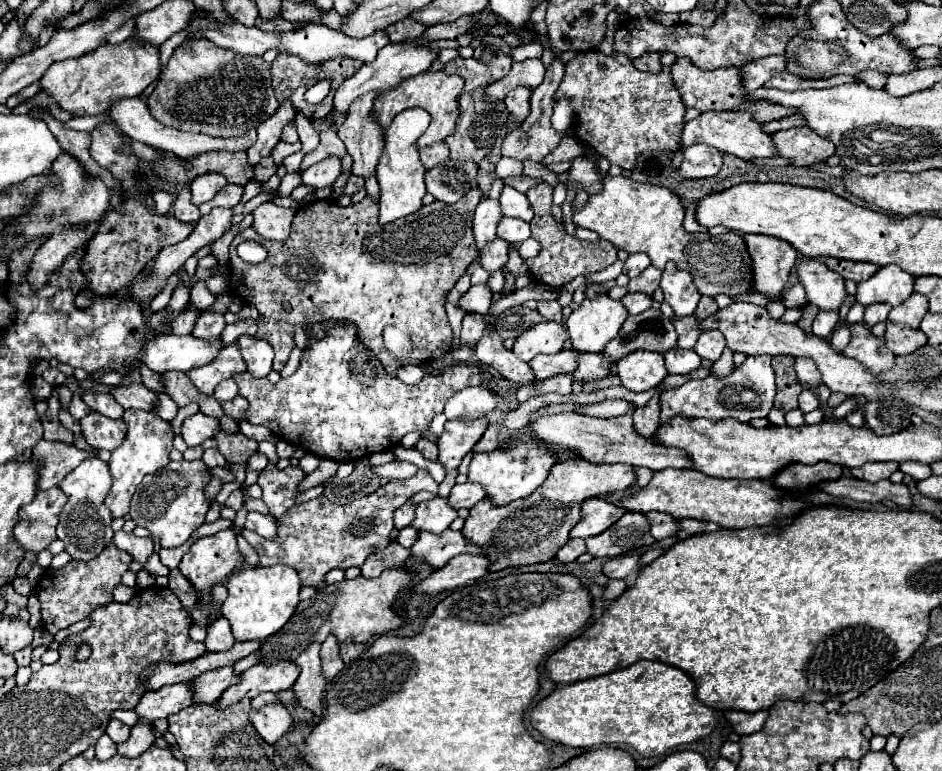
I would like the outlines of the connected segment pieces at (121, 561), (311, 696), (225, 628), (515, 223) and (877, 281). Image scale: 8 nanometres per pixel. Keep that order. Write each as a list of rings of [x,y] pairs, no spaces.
[[[108,544],[96,558],[88,562],[70,562],[64,568],[52,572],[46,570],[44,578],[38,582],[38,598],[42,604],[42,626],[50,634],[56,634],[78,620],[88,618],[92,608],[98,608],[100,604],[112,602],[112,590],[120,584],[122,574],[128,570],[132,562],[130,554],[124,554],[122,550],[116,550],[116,546]]]
[[[308,646],[308,650],[296,658],[296,666],[300,668],[300,676],[292,686],[296,706],[312,712],[316,718],[322,718],[326,680],[320,670],[320,646]]]
[[[218,618],[210,624],[208,638],[204,644],[206,644],[208,652],[224,652],[224,650],[232,648],[234,642],[236,642],[236,638],[232,636],[230,622],[226,618]]]
[[[504,216],[498,222],[498,238],[512,242],[512,244],[522,244],[530,236],[530,224],[520,220],[520,218],[508,218]]]
[[[884,266],[872,278],[858,284],[856,300],[864,306],[878,302],[898,306],[914,292],[912,286],[914,278],[908,272],[900,270],[898,266]]]

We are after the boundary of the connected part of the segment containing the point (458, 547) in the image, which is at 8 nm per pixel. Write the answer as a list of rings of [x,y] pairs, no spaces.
[[[444,530],[442,534],[432,532],[420,532],[418,540],[410,548],[412,558],[430,564],[434,570],[442,568],[452,556],[458,554],[480,554],[482,550],[476,548],[472,542],[468,542],[462,532]]]

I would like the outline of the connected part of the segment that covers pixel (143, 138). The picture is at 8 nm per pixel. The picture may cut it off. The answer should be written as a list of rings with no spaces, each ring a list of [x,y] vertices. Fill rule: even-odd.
[[[124,98],[124,102],[116,102],[112,110],[108,110],[112,120],[118,120],[118,126],[124,134],[128,134],[132,140],[144,142],[156,150],[162,152],[172,152],[180,160],[190,160],[194,156],[206,154],[206,152],[246,152],[250,146],[254,146],[257,140],[256,129],[250,130],[248,136],[242,138],[220,138],[220,136],[206,136],[206,134],[194,134],[194,132],[180,132],[176,128],[166,128],[162,126],[148,110],[146,102],[142,98]]]

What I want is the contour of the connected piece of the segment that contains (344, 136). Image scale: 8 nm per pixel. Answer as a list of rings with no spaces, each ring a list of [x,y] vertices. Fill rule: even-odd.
[[[366,94],[364,98],[360,98],[360,102],[354,102],[352,114],[348,114],[344,124],[338,128],[338,136],[346,144],[346,150],[354,160],[352,174],[364,180],[376,174],[376,166],[384,150],[380,130],[376,130],[376,126],[372,126],[372,120],[368,118],[374,98],[376,94]]]

